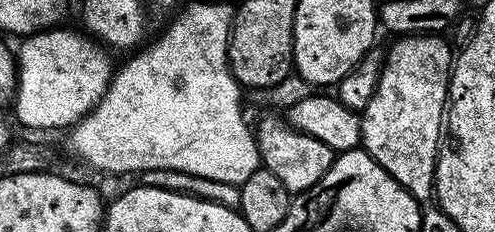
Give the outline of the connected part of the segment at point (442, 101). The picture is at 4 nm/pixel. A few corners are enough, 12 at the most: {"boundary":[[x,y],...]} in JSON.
{"boundary":[[408,34],[361,111],[362,149],[435,189],[453,50]]}

